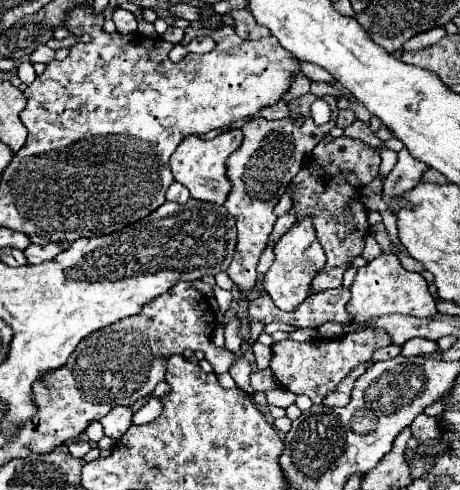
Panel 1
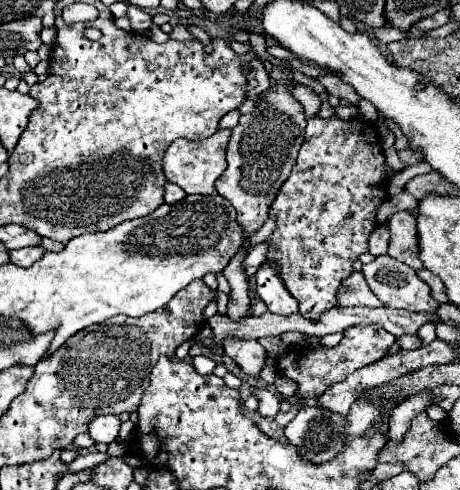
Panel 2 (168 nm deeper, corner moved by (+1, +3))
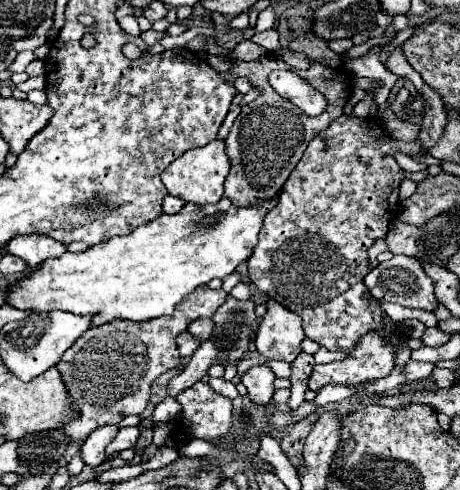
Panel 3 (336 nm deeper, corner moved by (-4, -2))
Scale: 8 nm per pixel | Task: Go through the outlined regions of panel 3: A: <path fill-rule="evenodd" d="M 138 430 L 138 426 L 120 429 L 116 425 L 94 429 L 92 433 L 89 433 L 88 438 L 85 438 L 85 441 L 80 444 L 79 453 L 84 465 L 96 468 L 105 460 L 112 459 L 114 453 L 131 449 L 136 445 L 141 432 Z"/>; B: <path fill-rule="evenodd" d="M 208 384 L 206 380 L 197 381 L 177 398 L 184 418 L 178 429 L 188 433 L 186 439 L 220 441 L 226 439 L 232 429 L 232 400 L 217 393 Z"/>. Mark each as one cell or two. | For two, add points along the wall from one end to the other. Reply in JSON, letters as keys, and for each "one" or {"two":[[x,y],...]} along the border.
{"A":{"two":[[119,428],[104,449],[105,459]]},"B":"one"}

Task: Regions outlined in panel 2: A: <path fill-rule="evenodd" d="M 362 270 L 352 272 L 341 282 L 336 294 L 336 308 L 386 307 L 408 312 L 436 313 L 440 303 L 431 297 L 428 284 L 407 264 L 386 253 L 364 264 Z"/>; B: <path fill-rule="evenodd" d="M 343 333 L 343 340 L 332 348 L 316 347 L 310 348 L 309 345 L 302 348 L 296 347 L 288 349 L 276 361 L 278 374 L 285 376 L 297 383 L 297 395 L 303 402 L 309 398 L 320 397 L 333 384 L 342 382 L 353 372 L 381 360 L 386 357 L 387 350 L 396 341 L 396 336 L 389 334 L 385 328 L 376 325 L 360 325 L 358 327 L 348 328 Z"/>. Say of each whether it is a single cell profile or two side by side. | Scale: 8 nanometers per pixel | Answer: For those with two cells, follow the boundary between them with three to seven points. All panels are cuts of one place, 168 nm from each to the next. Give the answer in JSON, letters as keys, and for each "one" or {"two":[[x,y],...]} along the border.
{"A":{"two":[[362,271],[368,288],[384,306]]},"B":"one"}

